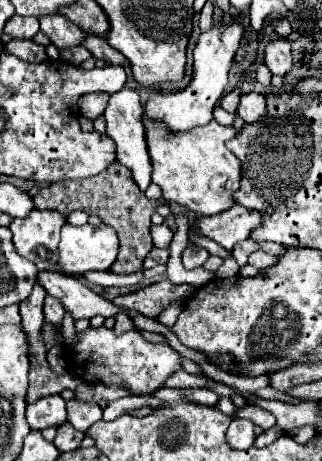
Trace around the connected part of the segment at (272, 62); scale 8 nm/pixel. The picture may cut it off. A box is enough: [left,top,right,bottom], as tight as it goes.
[265,40,293,76]

